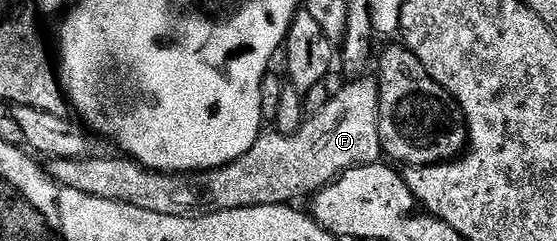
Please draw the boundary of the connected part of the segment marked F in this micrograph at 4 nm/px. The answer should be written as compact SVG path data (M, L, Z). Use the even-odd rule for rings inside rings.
M352 79L348 86L341 91L340 94L329 96L326 107L322 107L322 111L311 114L301 125L299 131L294 135L287 137L275 131L261 132L260 137L254 143L254 147L250 147L250 151L246 151L246 155L242 155L238 159L231 161L229 165L223 165L217 169L206 169L203 173L160 173L157 169L147 169L145 165L139 165L136 161L129 159L124 155L116 155L116 158L95 157L89 155L79 157L78 159L55 159L51 162L50 175L56 180L57 185L65 185L74 191L82 191L86 195L94 195L98 199L110 199L117 201L123 205L133 205L134 207L142 207L142 211L154 211L154 215L174 215L175 217L201 217L202 215L210 215L218 211L234 211L242 207L262 207L263 205L292 205L300 203L305 199L311 198L320 189L325 189L327 185L341 177L346 171L350 171L359 165L375 165L381 160L382 150L380 148L380 86L375 80L360 81L364 79Z

